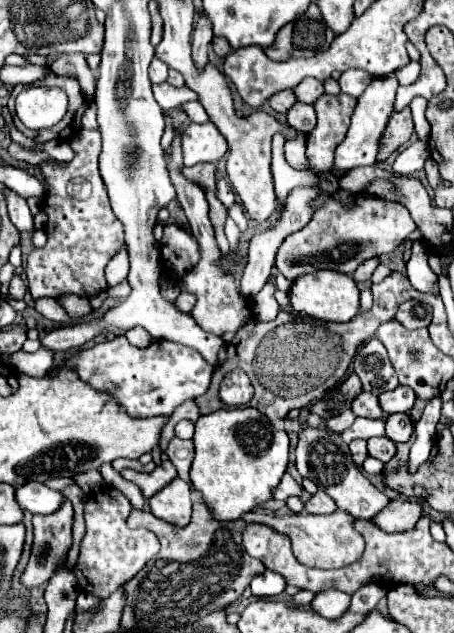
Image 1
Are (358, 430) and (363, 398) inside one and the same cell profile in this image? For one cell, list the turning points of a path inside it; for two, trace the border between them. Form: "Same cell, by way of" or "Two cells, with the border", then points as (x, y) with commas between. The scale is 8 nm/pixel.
Two cells, with the border (357, 417), (377, 419), (378, 417), (381, 417), (383, 414)

